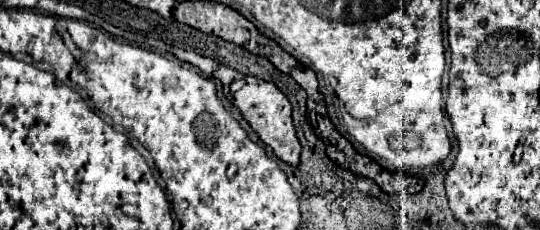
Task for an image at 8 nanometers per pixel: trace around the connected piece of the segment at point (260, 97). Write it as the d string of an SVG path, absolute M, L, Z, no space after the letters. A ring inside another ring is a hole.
M246 77L246 83L240 91L236 91L234 97L234 105L240 109L242 117L250 123L250 127L258 133L258 137L272 147L274 155L286 163L290 163L292 167L296 167L300 163L300 141L296 137L294 125L292 125L292 107L290 101L286 99L286 95L272 83L266 83L258 77Z

